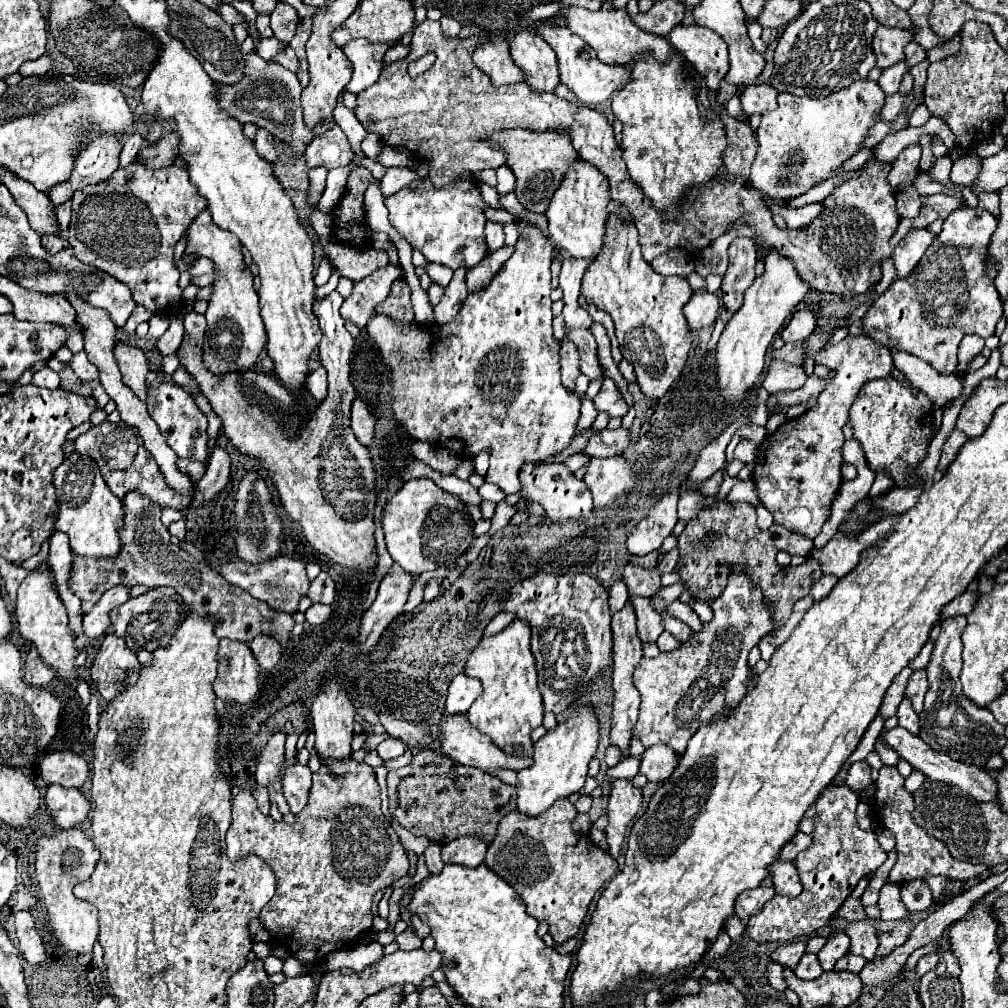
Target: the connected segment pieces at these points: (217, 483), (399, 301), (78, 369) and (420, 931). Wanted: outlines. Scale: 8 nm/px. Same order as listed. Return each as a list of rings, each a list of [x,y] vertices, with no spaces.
[[[216,445],[208,461],[208,469],[204,477],[198,481],[198,495],[192,507],[200,507],[202,503],[216,497],[216,493],[228,483],[228,475],[230,475],[230,453],[220,445]]]
[[[394,283],[390,289],[390,295],[386,297],[384,303],[380,303],[376,307],[378,313],[388,315],[392,319],[398,321],[412,321],[414,319],[414,311],[410,305],[410,287],[408,283]]]
[[[80,351],[78,355],[72,357],[70,367],[74,369],[74,373],[76,373],[82,381],[96,381],[96,379],[98,379],[98,369],[96,369],[96,365],[92,365],[92,363],[88,361],[88,357],[86,357],[84,351]]]
[[[416,915],[410,917],[410,927],[414,929],[414,933],[416,933],[420,939],[424,939],[424,937],[430,935],[430,927],[428,927],[424,921],[420,921],[420,917],[416,917]]]

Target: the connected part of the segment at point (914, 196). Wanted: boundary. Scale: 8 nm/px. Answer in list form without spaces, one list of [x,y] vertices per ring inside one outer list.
[[[910,185],[904,187],[902,193],[896,193],[896,207],[898,207],[898,215],[900,217],[918,217],[920,215],[920,195],[918,191]]]

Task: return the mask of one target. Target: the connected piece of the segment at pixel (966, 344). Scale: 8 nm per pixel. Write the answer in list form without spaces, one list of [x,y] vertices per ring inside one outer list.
[[[968,335],[962,339],[960,343],[960,371],[958,373],[966,373],[968,363],[974,355],[978,355],[984,349],[984,339],[976,337],[976,335]]]

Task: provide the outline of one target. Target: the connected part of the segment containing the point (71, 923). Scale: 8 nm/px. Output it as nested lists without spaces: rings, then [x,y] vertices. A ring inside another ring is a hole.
[[[66,829],[50,837],[38,839],[36,845],[36,875],[40,887],[40,895],[30,895],[28,889],[20,889],[20,893],[12,895],[12,909],[26,909],[32,913],[40,937],[46,945],[46,953],[56,957],[56,945],[60,945],[66,953],[92,953],[94,943],[98,941],[98,913],[96,909],[74,895],[76,883],[84,881],[82,875],[92,875],[94,865],[98,861],[98,853],[94,849],[92,863],[92,841],[78,829]]]

